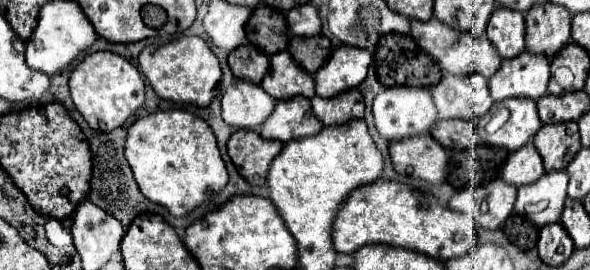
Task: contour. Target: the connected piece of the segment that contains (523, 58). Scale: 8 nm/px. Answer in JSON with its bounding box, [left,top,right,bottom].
[489,51,551,101]

